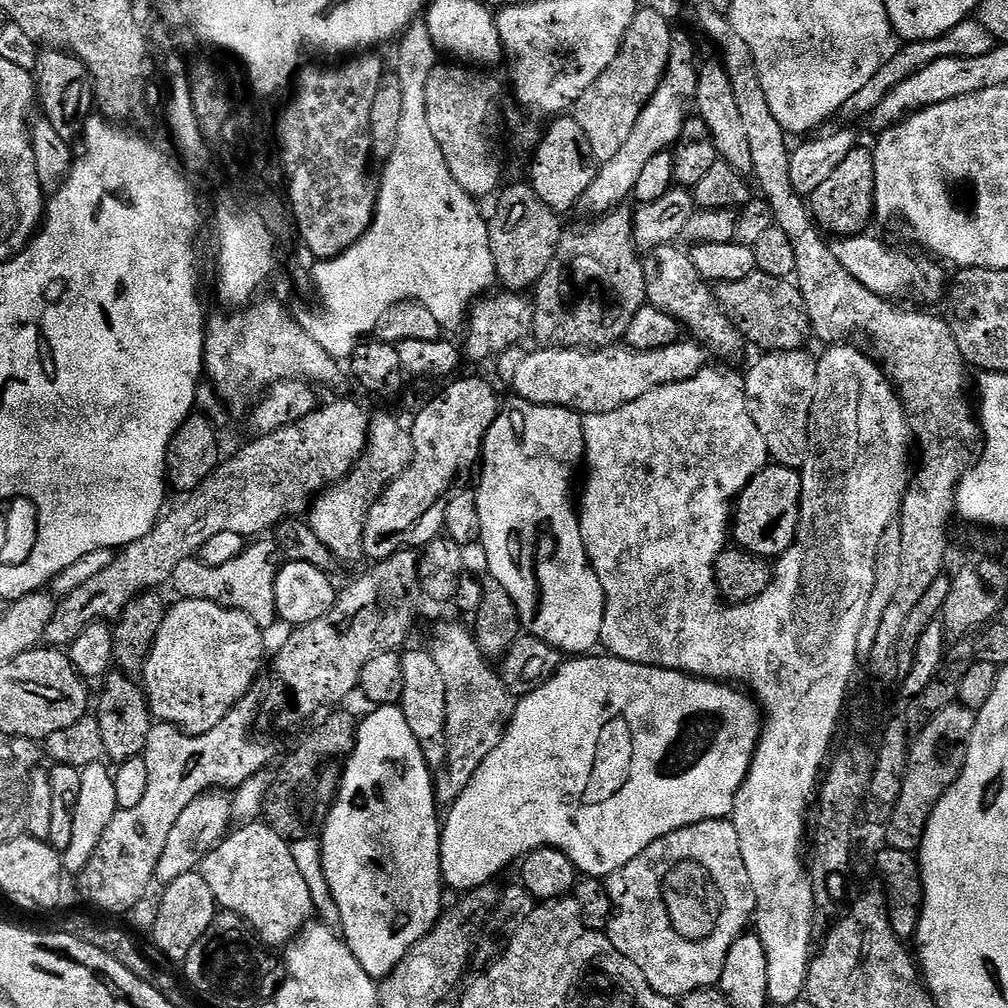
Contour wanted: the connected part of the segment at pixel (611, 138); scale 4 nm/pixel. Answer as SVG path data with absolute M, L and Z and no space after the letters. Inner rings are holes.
M638 18L630 22L630 30L626 30L618 58L614 58L614 62L598 77L594 86L590 86L590 90L586 90L586 94L582 94L576 103L574 119L586 133L590 150L598 162L614 158L614 154L622 150L626 138L630 138L630 130L634 130L634 122L638 122L638 114L642 114L664 77L674 28L669 21L647 19Z

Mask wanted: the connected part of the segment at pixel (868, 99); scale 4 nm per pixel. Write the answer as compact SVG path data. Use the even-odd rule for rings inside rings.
M974 18L964 20L954 30L947 31L946 34L940 35L938 38L926 40L907 41L901 45L895 55L891 57L878 70L874 77L870 78L870 82L862 86L858 93L847 101L843 110L838 114L839 119L844 122L850 122L854 116L864 114L869 115L874 109L881 104L882 98L889 93L899 82L909 77L911 73L916 73L920 69L924 69L930 62L946 57L984 57L994 47L994 41L989 32L981 26L980 22Z

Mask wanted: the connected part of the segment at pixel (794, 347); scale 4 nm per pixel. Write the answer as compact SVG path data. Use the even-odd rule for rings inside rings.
M756 271L742 282L726 282L715 285L716 301L734 322L749 345L757 344L765 353L795 352L810 340L812 323L806 310L799 287L791 279L774 278L770 274Z

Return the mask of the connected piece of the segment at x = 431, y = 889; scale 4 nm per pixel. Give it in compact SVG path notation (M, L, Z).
M386 704L373 707L371 711L372 713L365 720L359 721L356 730L356 745L352 751L352 757L348 759L348 764L344 768L344 777L340 779L340 791L336 793L336 800L332 804L330 814L322 825L324 841L320 844L320 864L324 867L324 880L328 883L328 892L332 895L333 902L336 903L340 924L344 927L343 939L346 941L348 949L354 954L354 958L358 958L362 970L366 970L366 974L370 974L372 980L379 982L389 976L398 966L398 962L402 962L402 958L406 958L406 954L412 947L440 921L446 908L446 903L444 904L446 885L440 861L442 816L441 813L436 813L438 801L433 769L429 768L424 760L422 750L418 746L418 738L414 738L410 726L406 726L406 714L400 707L395 704Z

